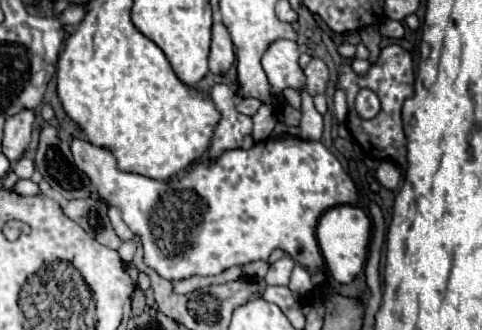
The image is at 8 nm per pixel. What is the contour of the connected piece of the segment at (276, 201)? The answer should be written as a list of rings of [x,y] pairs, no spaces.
[[[269,137],[251,149],[229,149],[217,159],[201,159],[181,179],[155,181],[143,175],[123,173],[115,165],[111,151],[95,147],[83,139],[73,139],[71,151],[75,165],[91,179],[99,197],[121,211],[127,227],[141,237],[145,249],[145,265],[167,281],[181,281],[193,275],[219,275],[235,265],[251,261],[267,261],[273,249],[283,249],[299,265],[321,269],[323,255],[315,237],[317,221],[323,211],[335,205],[355,205],[357,189],[345,173],[337,157],[321,141],[305,141],[301,137]]]

